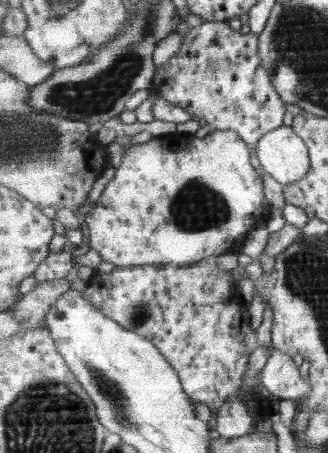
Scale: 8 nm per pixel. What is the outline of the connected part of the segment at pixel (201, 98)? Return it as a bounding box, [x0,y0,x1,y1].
[159,21,286,147]

